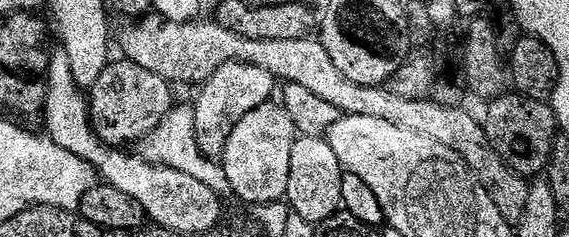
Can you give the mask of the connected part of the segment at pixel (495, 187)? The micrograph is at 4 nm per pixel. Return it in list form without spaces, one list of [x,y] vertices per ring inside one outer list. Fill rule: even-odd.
[[[159,16],[139,19],[137,27],[129,29],[123,36],[124,46],[131,54],[128,61],[138,64],[138,68],[146,68],[146,72],[154,72],[154,76],[162,76],[169,84],[203,84],[214,76],[218,68],[231,62],[244,62],[265,69],[281,83],[302,84],[302,88],[314,92],[314,96],[326,100],[326,104],[334,104],[341,115],[374,116],[374,120],[386,120],[386,124],[406,128],[406,132],[426,136],[426,140],[434,140],[442,144],[442,148],[450,148],[450,152],[458,155],[484,185],[490,200],[494,200],[504,218],[519,220],[522,217],[530,187],[529,179],[517,174],[502,161],[500,153],[488,141],[481,119],[472,112],[443,106],[437,100],[402,100],[402,96],[394,96],[394,92],[382,86],[363,87],[362,84],[356,84],[338,72],[326,48],[315,37],[302,40],[250,40],[230,32],[228,28],[222,28],[215,20],[204,21],[169,22],[167,18]]]

